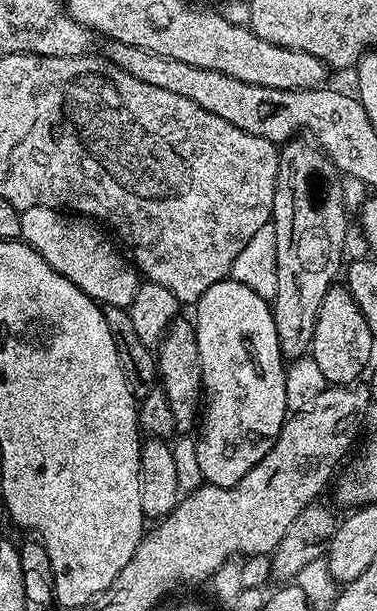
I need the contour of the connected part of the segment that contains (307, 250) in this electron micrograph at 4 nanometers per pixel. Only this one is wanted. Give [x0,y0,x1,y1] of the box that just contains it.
[272,139,348,363]

